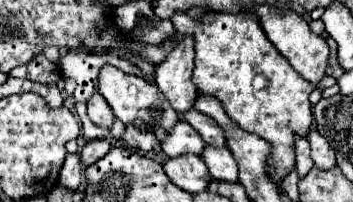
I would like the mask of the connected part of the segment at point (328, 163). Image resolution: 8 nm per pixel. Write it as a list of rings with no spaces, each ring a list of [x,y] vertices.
[[[311,129],[309,135],[307,135],[307,139],[309,139],[309,143],[311,143],[311,159],[313,159],[315,167],[327,171],[327,169],[331,169],[333,165],[337,165],[329,141],[327,141],[317,129]]]

